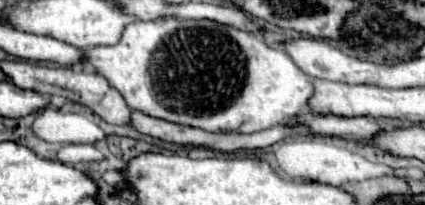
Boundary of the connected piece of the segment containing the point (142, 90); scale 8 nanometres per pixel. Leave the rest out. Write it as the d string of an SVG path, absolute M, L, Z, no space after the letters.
M136 20L126 26L118 44L86 50L86 62L124 96L132 110L206 132L260 132L272 128L304 112L306 100L314 92L310 76L306 76L282 48L270 48L252 32L212 20Z

